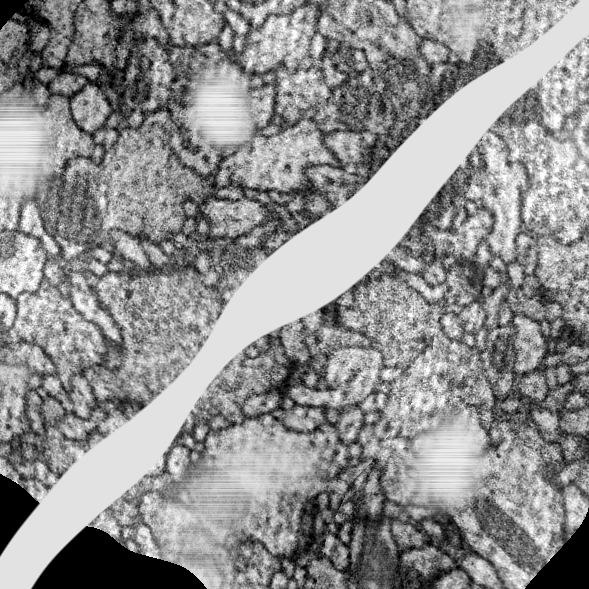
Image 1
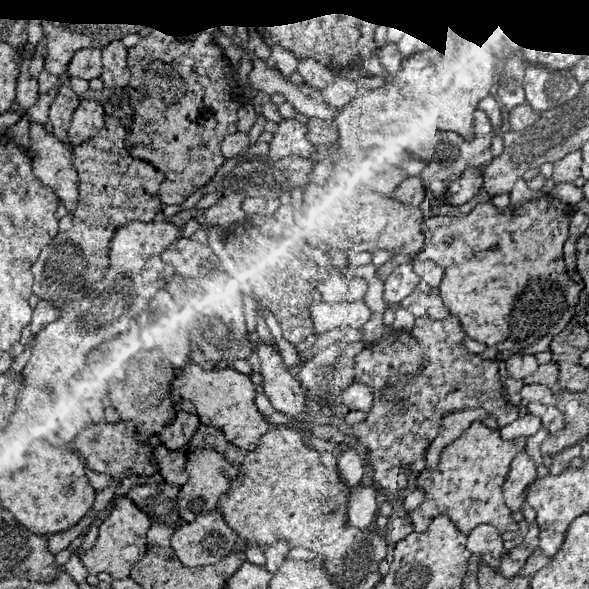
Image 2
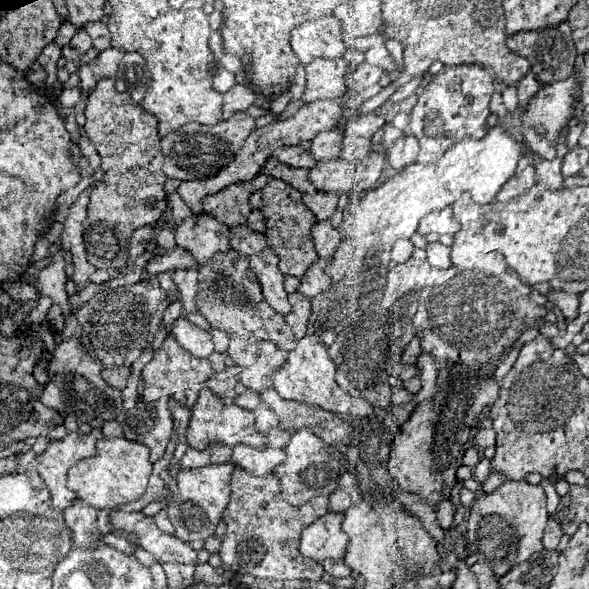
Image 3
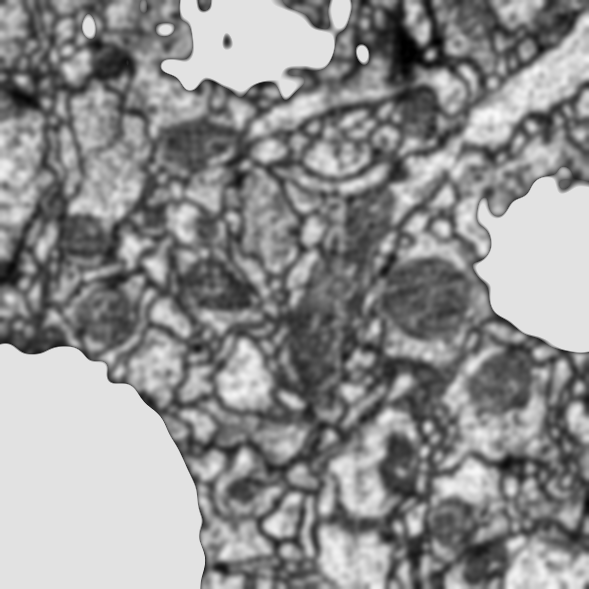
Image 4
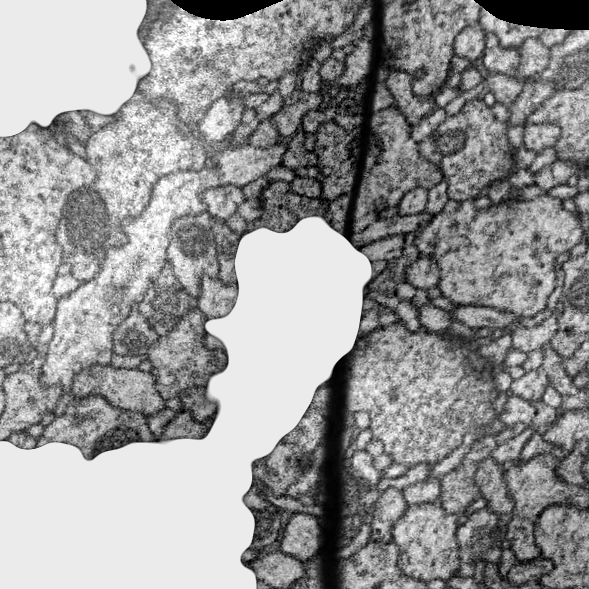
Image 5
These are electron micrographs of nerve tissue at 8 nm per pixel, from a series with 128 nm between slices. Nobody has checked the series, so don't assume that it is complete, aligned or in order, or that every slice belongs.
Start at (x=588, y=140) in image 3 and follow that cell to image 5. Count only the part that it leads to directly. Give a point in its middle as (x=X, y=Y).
(x=537, y=137)

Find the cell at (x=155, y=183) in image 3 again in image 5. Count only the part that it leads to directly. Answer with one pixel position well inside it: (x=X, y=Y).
(x=147, y=142)

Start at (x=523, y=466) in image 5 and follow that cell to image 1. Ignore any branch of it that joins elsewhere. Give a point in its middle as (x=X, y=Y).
(x=2, y=391)

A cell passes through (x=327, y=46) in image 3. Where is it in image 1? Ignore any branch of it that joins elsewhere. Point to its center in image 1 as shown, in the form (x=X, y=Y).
(x=584, y=422)

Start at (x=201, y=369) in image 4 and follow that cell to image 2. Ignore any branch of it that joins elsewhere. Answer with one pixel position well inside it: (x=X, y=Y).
(x=177, y=436)

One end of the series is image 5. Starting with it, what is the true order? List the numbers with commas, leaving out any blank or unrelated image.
5, 1, 2, 4, 3

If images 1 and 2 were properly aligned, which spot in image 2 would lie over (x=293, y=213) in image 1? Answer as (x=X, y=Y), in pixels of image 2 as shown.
(x=258, y=352)

